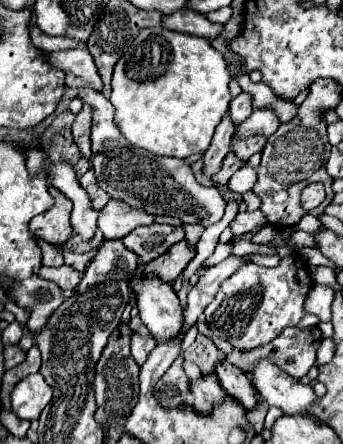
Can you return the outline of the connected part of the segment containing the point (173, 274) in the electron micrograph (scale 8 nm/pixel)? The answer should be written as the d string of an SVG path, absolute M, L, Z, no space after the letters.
M182 240L182 242L174 244L168 252L158 256L156 260L148 262L144 272L148 272L148 274L154 272L156 276L160 276L160 280L172 282L184 272L184 268L194 258L194 254L196 254L196 246L190 246L186 240Z

